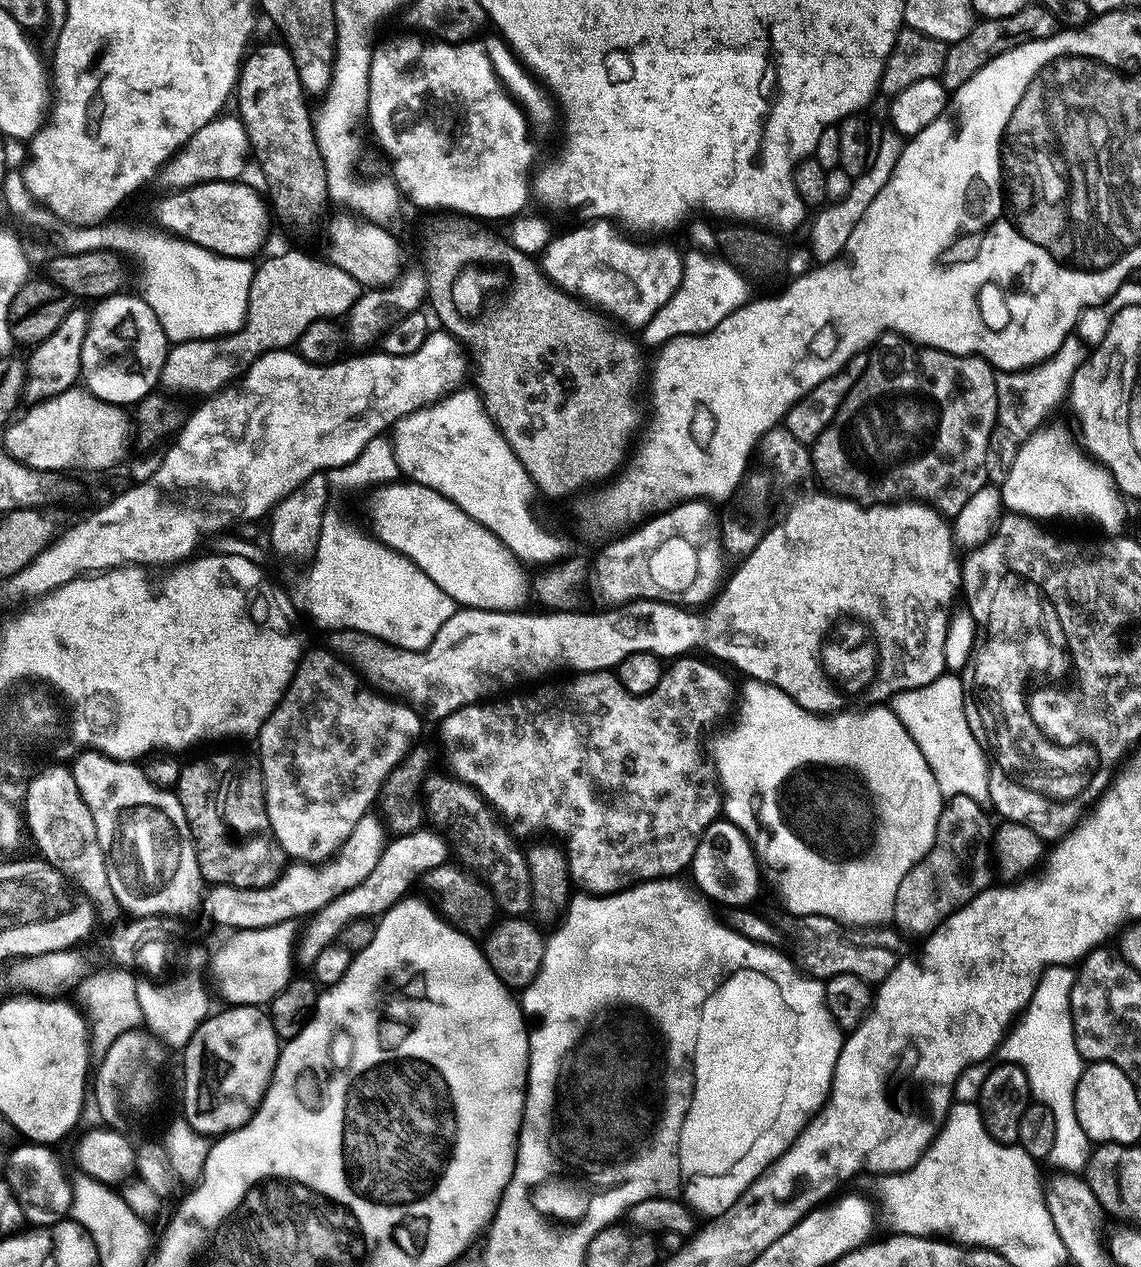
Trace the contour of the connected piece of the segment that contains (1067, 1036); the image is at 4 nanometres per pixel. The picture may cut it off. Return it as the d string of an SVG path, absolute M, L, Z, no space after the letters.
M1067 963L1054 964L1041 972L1030 1002L1001 1040L998 1056L1001 1061L1020 1065L1029 1074L1040 1072L1039 1099L1054 1114L1054 1146L1050 1164L1061 1172L1080 1174L1088 1167L1090 1141L1082 1126L1078 1126L1074 1110L1074 1094L1086 1061L1078 1054L1078 1046L1074 1042L1070 998L1077 973L1070 969Z

